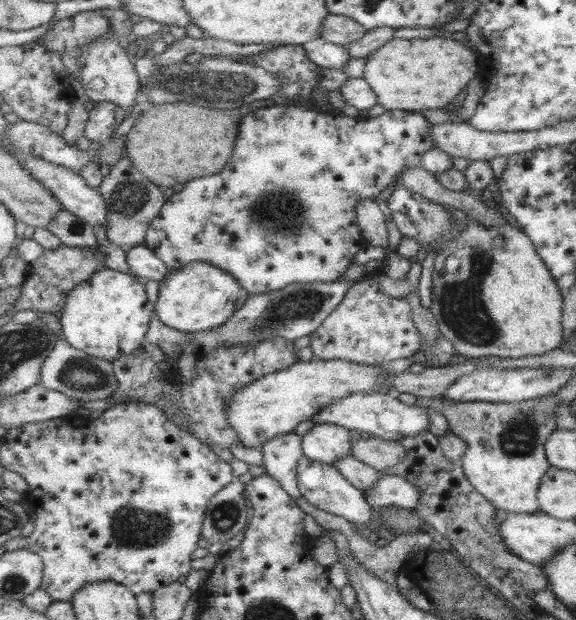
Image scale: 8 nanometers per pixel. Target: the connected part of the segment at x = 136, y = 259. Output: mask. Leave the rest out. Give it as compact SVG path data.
M145 244L128 250L128 263L144 281L157 280L157 282L161 282L170 271L165 261L161 260Z

